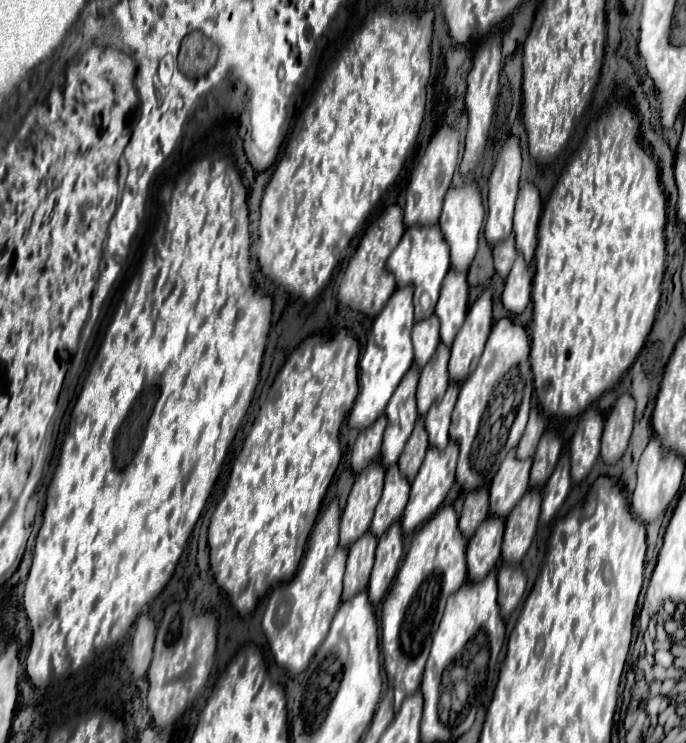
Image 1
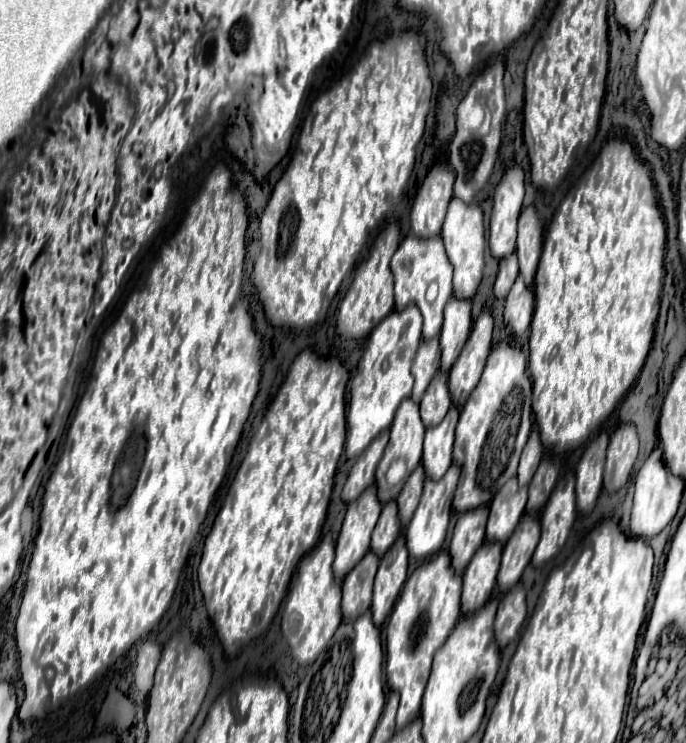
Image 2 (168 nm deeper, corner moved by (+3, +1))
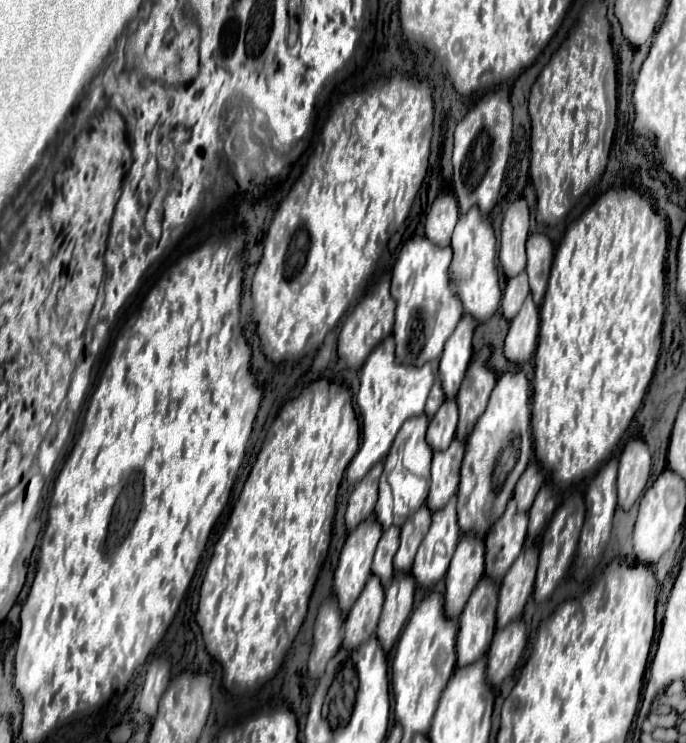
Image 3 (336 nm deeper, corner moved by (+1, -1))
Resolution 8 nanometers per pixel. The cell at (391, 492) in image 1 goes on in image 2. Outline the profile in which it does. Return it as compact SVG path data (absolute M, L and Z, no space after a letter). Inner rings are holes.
M389 501L389 503L383 505L379 521L377 521L375 529L373 529L371 551L377 551L377 555L381 557L393 545L393 539L397 539L399 533L401 533L401 521L399 521L397 503Z

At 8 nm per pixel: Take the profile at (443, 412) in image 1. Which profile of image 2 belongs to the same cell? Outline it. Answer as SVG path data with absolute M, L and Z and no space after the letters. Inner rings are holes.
M451 405L447 411L445 419L435 425L425 429L425 441L423 441L423 465L427 471L427 477L431 479L441 479L441 475L447 471L451 465L451 449L455 441L455 425L459 419L457 407Z

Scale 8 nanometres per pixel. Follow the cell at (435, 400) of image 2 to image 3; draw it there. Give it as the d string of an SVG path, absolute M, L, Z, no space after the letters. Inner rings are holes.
M447 399L439 413L429 421L429 429L427 429L427 443L431 445L433 451L445 451L451 441L455 439L455 429L457 429L457 403Z

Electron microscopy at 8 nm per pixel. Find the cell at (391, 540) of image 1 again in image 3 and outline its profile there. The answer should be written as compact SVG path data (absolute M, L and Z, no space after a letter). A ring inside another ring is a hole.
M393 575L391 585L387 585L387 589L385 589L385 605L383 605L383 613L381 613L379 627L377 627L377 639L385 653L389 653L395 647L395 643L411 615L413 599L415 599L413 577L411 575L407 575L407 577Z

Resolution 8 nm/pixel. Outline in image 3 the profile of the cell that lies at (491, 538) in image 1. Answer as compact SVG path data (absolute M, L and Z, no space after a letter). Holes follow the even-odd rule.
M479 581L463 615L459 617L457 633L457 667L467 667L485 657L495 635L497 585Z

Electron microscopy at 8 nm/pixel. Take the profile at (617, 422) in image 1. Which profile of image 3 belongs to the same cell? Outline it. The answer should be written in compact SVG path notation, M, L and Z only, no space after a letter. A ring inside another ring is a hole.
M631 439L619 457L617 491L621 509L629 511L637 503L637 499L647 487L649 477L651 477L651 451L643 441Z

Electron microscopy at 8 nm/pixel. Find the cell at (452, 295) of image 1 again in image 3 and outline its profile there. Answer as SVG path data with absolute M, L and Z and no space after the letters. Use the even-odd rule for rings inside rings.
M465 315L459 321L453 335L447 339L443 355L439 359L439 379L441 379L443 391L449 399L457 397L465 371L471 363L473 331L475 331L475 321L471 321L471 317Z

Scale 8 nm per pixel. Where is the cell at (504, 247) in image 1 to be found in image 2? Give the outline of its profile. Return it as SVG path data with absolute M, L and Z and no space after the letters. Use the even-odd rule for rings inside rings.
M511 253L509 257L503 257L499 261L499 273L497 273L497 281L495 281L495 297L505 299L505 295L509 293L509 287L513 285L513 279L517 275L519 275L517 257L515 257L515 253Z

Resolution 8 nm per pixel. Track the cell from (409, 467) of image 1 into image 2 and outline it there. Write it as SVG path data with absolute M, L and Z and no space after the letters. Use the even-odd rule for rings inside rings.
M419 463L411 475L407 477L399 497L397 497L397 505L399 505L399 517L401 517L401 525L405 529L405 523L409 521L409 515L413 515L413 507L417 507L419 503L419 495L421 495L421 487L425 481L425 469L423 463Z

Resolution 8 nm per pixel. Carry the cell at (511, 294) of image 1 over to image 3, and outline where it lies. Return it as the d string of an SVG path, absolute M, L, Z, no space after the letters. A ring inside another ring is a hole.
M531 297L523 303L519 315L511 321L507 339L505 339L505 357L511 363L525 363L533 357L539 335L539 307Z

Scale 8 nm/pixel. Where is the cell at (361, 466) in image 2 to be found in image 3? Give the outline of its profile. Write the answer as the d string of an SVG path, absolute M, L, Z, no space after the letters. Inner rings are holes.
M375 465L371 473L353 489L345 513L345 527L347 531L353 531L359 523L363 523L367 517L373 515L373 507L377 501L377 483L383 473L383 465Z

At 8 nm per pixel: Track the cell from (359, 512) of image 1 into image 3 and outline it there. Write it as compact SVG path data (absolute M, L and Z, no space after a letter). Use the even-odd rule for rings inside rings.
M369 517L367 521L363 521L363 525L359 525L355 531L349 533L349 537L343 545L339 565L337 565L335 577L333 577L333 591L335 591L339 611L341 611L343 617L351 611L351 607L359 599L367 579L371 577L371 561L373 561L373 555L375 555L375 549L377 549L377 543L379 543L381 535L383 535L383 531L379 529L379 525L375 525L375 517Z

